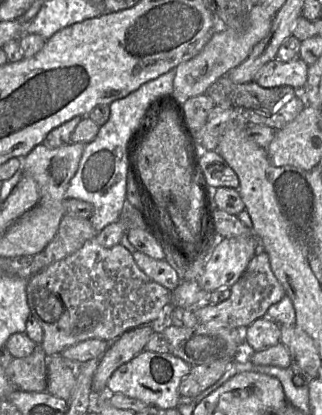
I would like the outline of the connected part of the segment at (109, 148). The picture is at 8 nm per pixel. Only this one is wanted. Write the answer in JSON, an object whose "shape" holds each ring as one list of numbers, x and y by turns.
{"shape":[[173,69,158,78,149,81,122,99,112,102,108,121,100,126,96,138,85,145,79,167,71,179,66,198,91,203,94,207,89,219,95,230,100,232,107,225,117,222,127,200,127,178,131,176,128,161,128,142,137,127,146,108,152,100,162,94,173,94]]}

